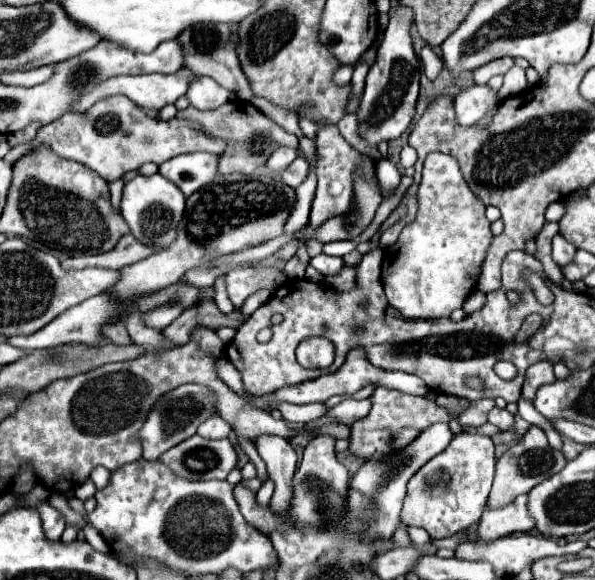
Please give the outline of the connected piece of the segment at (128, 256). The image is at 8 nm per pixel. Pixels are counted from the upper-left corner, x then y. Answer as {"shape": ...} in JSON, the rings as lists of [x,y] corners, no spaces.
{"shape":[[[132,233],[124,235],[118,245],[102,255],[92,257],[70,257],[62,263],[64,269],[84,269],[84,267],[104,267],[104,269],[122,269],[126,265],[132,265],[136,261],[142,261],[144,257],[150,257],[158,249],[148,249],[142,241],[136,241]]]}

